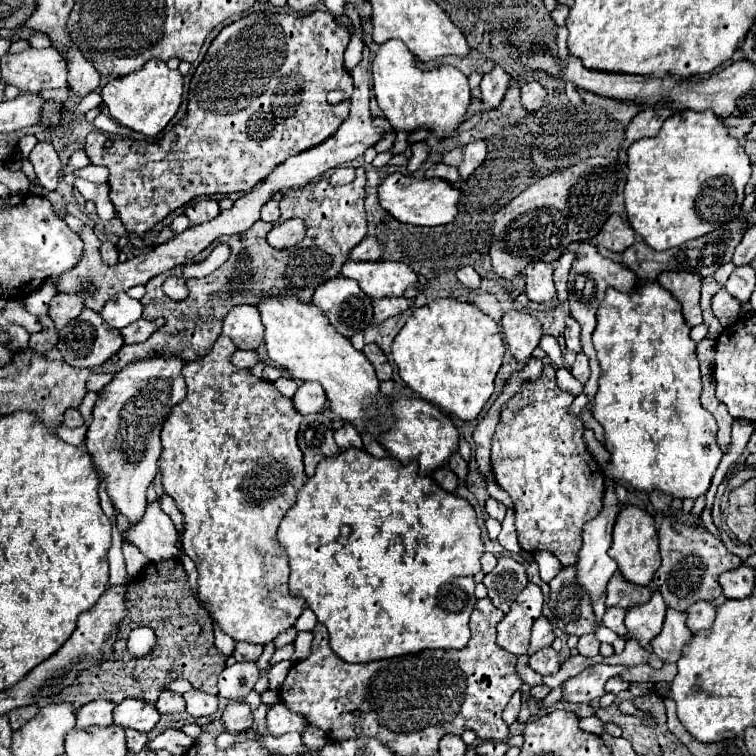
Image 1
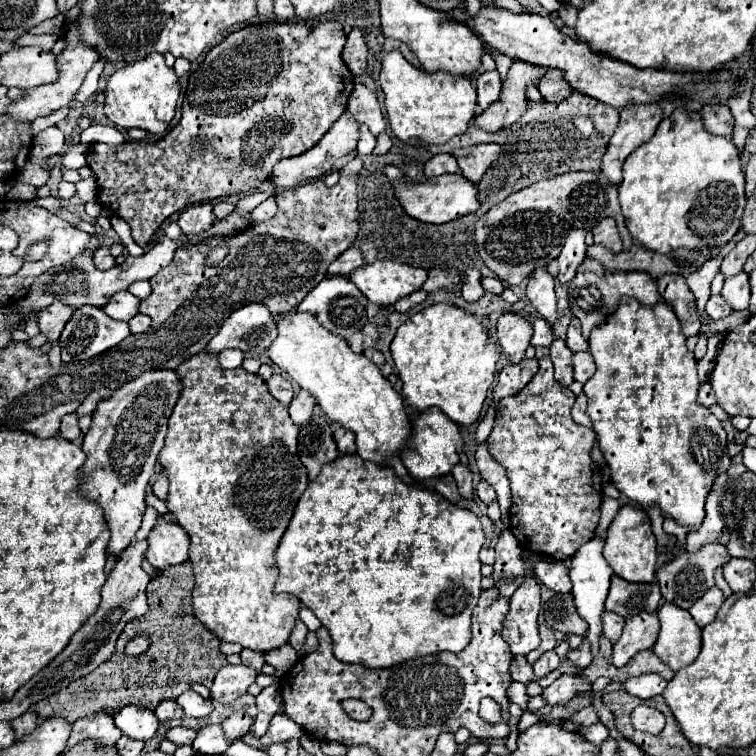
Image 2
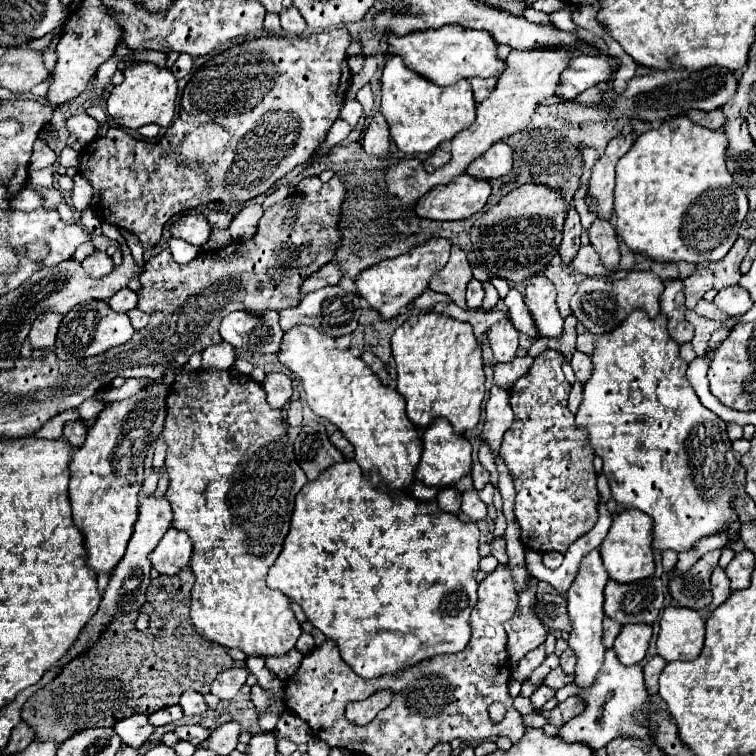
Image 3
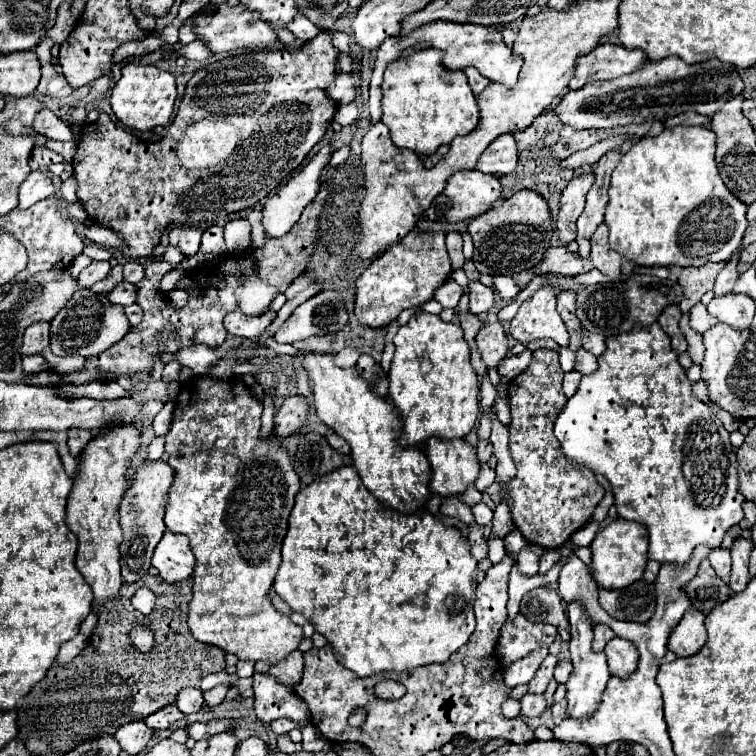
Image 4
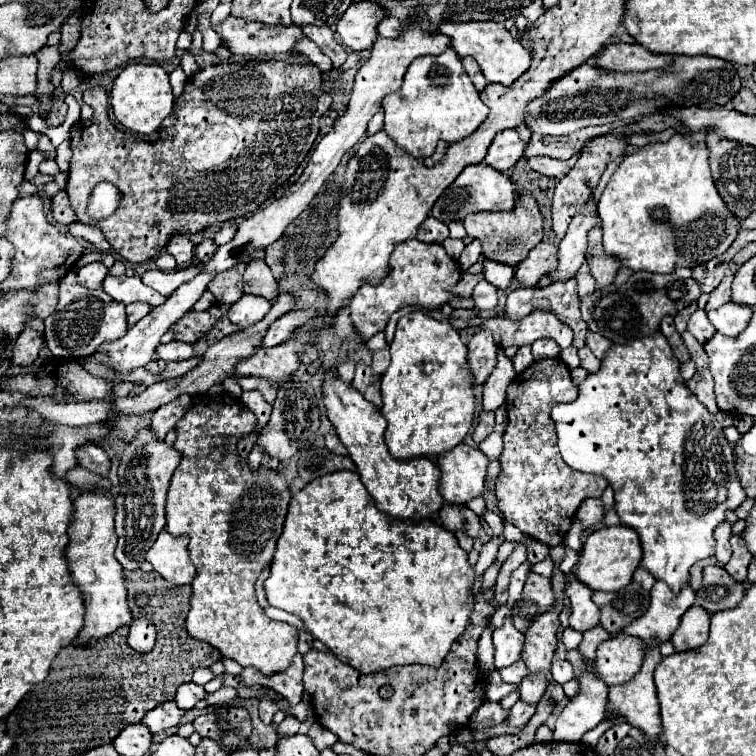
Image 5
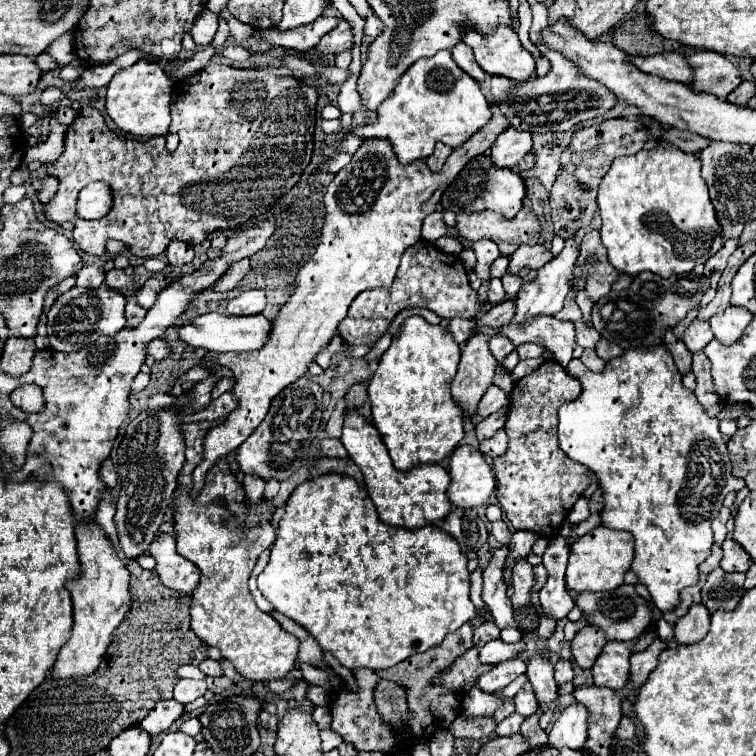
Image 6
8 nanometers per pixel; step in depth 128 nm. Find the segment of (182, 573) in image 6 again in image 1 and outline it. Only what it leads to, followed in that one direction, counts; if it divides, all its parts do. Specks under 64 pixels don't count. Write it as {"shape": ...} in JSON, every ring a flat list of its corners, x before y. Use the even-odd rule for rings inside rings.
{"shape":[[158,502,148,504,144,518,130,530,126,530,128,522,124,516,116,514,116,522,124,540,136,544,150,562,162,562,180,556,178,530,170,516,162,512]]}

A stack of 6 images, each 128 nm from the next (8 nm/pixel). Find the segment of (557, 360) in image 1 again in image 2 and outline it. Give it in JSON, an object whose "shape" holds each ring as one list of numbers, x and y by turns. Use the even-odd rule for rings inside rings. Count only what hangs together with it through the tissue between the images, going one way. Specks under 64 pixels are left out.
{"shape":[[524,314,524,318,532,324,532,340,530,340,530,344,532,346,550,346,550,342,554,340,552,328,540,316]]}

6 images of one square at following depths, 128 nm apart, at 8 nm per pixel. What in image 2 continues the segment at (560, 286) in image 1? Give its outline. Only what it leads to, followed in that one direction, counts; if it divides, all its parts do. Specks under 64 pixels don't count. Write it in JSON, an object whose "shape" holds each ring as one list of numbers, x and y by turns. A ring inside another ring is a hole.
{"shape":[[572,228,566,236,566,244,560,252,560,256,556,258,558,260,558,266,560,266,560,272,558,272,558,280,560,282,570,282,578,270,578,266,582,264,584,256,586,256,586,232,582,228]]}

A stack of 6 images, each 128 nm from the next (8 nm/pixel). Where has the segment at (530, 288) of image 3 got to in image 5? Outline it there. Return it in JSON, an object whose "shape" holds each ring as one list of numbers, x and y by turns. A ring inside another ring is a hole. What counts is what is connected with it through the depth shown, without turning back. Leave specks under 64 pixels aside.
{"shape":[[534,310,518,322,498,316,488,318,480,326,468,326,458,332,464,340,468,340,478,330,490,330,494,334,496,344,502,348,510,348,510,346,520,348,532,344,538,338,552,338,560,346,560,350,566,350,572,344,572,336,574,336,568,324,560,322,552,312,544,312,544,310]]}

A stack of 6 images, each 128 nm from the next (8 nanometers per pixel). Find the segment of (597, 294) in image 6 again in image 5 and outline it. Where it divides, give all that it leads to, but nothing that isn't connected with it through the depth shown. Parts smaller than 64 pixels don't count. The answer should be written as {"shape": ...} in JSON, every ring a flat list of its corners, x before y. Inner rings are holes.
{"shape":[[592,228,592,232,588,234,586,260,588,260,590,274,596,280,596,288,606,288,608,284,614,282,620,262,616,258,606,256,606,252,602,248,602,230,600,228]]}

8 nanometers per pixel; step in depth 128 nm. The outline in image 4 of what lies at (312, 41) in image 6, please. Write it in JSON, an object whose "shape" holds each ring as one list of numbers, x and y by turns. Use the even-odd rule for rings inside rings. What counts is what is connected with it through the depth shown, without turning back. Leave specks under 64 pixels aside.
{"shape":[[220,4,210,18,204,18,204,14,206,14,206,10,198,12,194,16,196,34,198,34,198,40,206,42,214,54,234,56,234,54,240,54,242,50,270,50,270,48,276,48,276,44,280,42,274,28,270,24,266,24,264,20,260,20,256,12,250,12,242,4,238,4,234,8]]}

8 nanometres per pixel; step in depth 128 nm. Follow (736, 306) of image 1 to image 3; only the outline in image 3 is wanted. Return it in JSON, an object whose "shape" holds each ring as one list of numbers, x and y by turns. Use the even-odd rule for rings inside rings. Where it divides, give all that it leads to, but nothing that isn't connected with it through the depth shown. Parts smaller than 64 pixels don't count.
{"shape":[[700,300,698,304,696,304,696,308,694,308,700,316,704,316,704,318,710,318,710,320,718,320,718,322,724,322,728,316,726,314,722,314,712,302,706,302,706,300]]}

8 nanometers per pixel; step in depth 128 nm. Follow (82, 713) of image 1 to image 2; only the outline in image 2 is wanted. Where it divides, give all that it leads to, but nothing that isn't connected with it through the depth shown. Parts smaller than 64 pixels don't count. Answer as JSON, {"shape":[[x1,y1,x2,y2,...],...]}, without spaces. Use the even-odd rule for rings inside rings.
{"shape":[[98,712,88,718,80,718,80,720,76,720,76,724,72,724,72,734,66,742,64,754,84,740,92,740,92,742,104,744,104,746,114,746,116,740,120,740,120,736,122,736,122,732,114,726,112,716]]}

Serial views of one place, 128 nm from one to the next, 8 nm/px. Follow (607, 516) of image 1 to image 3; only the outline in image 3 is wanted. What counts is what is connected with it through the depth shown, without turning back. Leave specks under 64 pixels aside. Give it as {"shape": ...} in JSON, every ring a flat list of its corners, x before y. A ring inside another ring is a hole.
{"shape":[[592,550,588,556,584,556,578,576,574,580,574,584,570,586,566,600,568,600,568,614,570,614,570,622,572,622,572,632,568,638,568,646,574,650,576,654,576,670,574,670,574,684,580,690,590,688,596,682,596,676,604,664,604,652,606,648,602,646,602,604,604,604,604,586,608,582,608,574,602,566,600,554,598,550]]}

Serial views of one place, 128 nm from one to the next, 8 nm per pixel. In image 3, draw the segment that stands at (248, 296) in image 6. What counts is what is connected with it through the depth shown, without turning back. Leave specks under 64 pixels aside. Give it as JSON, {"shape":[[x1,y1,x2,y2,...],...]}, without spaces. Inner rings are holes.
{"shape":[[232,312,220,324,224,342,248,352,278,352,284,332,278,326,278,312,260,316,248,312]]}

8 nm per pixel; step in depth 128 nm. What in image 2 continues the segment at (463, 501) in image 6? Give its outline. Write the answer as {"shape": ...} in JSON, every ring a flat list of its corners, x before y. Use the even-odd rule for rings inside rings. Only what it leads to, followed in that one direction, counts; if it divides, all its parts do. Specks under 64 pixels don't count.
{"shape":[[430,408,422,412,414,424,412,424,412,442,402,450,402,462,408,468,410,476,418,482,422,480,438,480,440,476,446,476,452,472,452,468,460,462,460,454,464,450,464,440,460,436,460,428,444,416,438,408]]}

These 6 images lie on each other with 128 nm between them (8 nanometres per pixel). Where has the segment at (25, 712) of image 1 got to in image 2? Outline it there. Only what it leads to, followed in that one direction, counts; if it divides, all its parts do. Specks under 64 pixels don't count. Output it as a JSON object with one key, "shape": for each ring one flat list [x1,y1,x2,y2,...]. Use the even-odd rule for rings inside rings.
{"shape":[[30,710,24,716,12,720,12,728,16,732,16,740,22,740,22,736,28,736,28,732,34,732,36,726,38,726,38,718]]}

